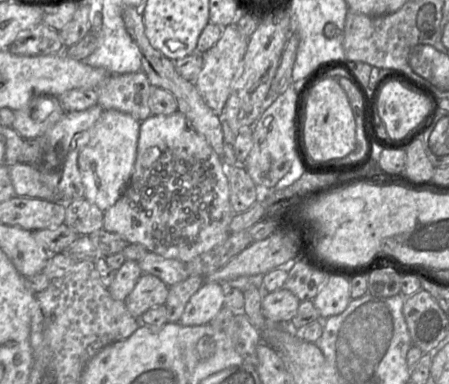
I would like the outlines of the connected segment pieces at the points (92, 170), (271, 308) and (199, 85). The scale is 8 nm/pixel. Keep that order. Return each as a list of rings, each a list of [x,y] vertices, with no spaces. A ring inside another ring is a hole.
[[[114,109],[104,110],[91,130],[88,144],[78,155],[85,199],[103,212],[117,202],[131,178],[137,155],[140,123],[129,114]]]
[[[282,287],[276,291],[263,294],[262,313],[267,321],[290,323],[297,313],[300,302],[296,295]]]
[[[228,25],[223,28],[220,40],[202,54],[203,67],[194,83],[205,103],[216,114],[223,112],[248,40],[236,25]]]

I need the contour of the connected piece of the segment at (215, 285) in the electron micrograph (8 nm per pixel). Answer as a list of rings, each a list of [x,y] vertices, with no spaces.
[[[205,281],[191,296],[179,323],[184,326],[209,324],[224,306],[225,285],[216,281]]]

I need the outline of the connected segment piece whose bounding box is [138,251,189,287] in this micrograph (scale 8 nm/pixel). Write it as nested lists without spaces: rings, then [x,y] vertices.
[[[149,251],[138,264],[144,274],[158,277],[169,287],[189,277],[185,263]]]

